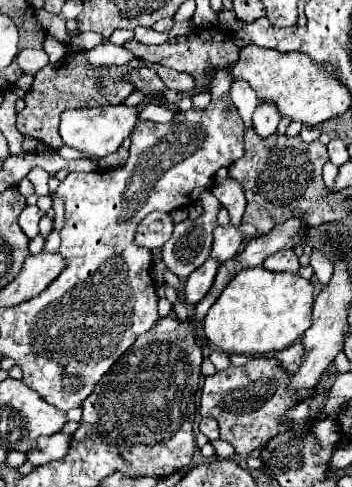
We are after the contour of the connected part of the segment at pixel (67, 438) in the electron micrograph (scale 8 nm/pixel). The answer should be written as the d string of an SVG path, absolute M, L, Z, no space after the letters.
M58 432L58 434L52 434L52 436L42 436L38 440L36 450L28 452L28 462L36 464L36 466L42 466L46 462L60 460L62 456L68 454L70 442L72 442L72 434Z

